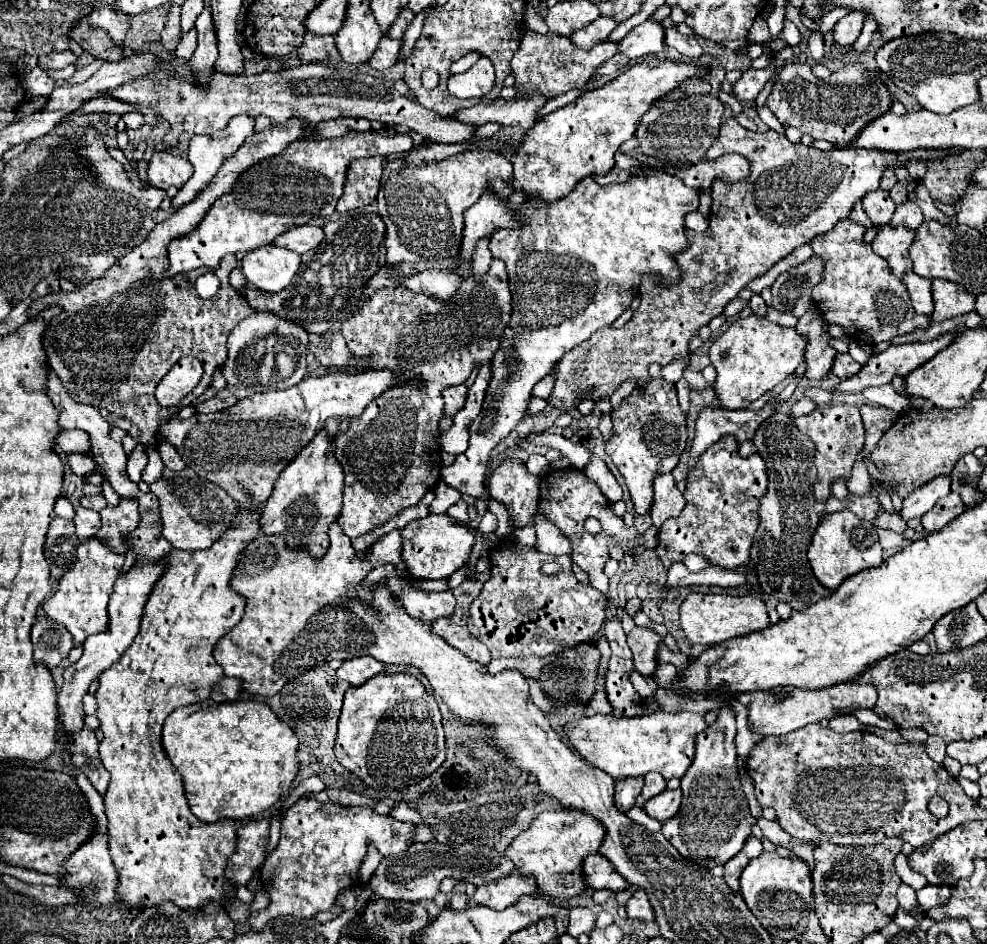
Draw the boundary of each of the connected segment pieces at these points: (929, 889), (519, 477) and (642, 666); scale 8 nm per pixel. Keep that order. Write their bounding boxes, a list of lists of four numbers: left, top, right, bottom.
[[918,884,950,910],[490,458,540,526],[627,626,662,678]]

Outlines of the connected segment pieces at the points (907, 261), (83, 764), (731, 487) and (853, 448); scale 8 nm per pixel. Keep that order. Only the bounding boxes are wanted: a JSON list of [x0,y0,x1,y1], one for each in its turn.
[[872,224,914,280],[70,726,110,796],[656,438,768,568],[794,404,866,502]]

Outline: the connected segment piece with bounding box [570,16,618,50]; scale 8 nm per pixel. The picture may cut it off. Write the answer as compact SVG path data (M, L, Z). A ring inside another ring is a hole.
M596 18L592 24L588 24L584 30L576 30L576 34L572 34L572 44L576 48L584 48L590 50L592 46L596 46L598 42L606 40L606 36L618 26L618 22L614 22L612 18Z

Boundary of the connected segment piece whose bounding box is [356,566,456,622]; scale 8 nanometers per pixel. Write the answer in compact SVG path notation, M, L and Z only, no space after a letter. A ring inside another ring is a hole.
M392 566L374 568L368 574L368 578L364 580L364 588L356 590L356 596L362 598L364 602L370 602L372 594L370 594L368 586L380 582L380 578L388 578L388 588L394 590L394 594L398 598L402 598L402 606L406 608L406 612L410 616L422 618L426 622L434 622L440 616L450 616L452 610L454 610L456 600L454 600L450 590L446 590L446 592L422 592L422 590L416 590L405 580L396 578L396 572L394 572ZM400 592L402 592L402 596L400 596Z

